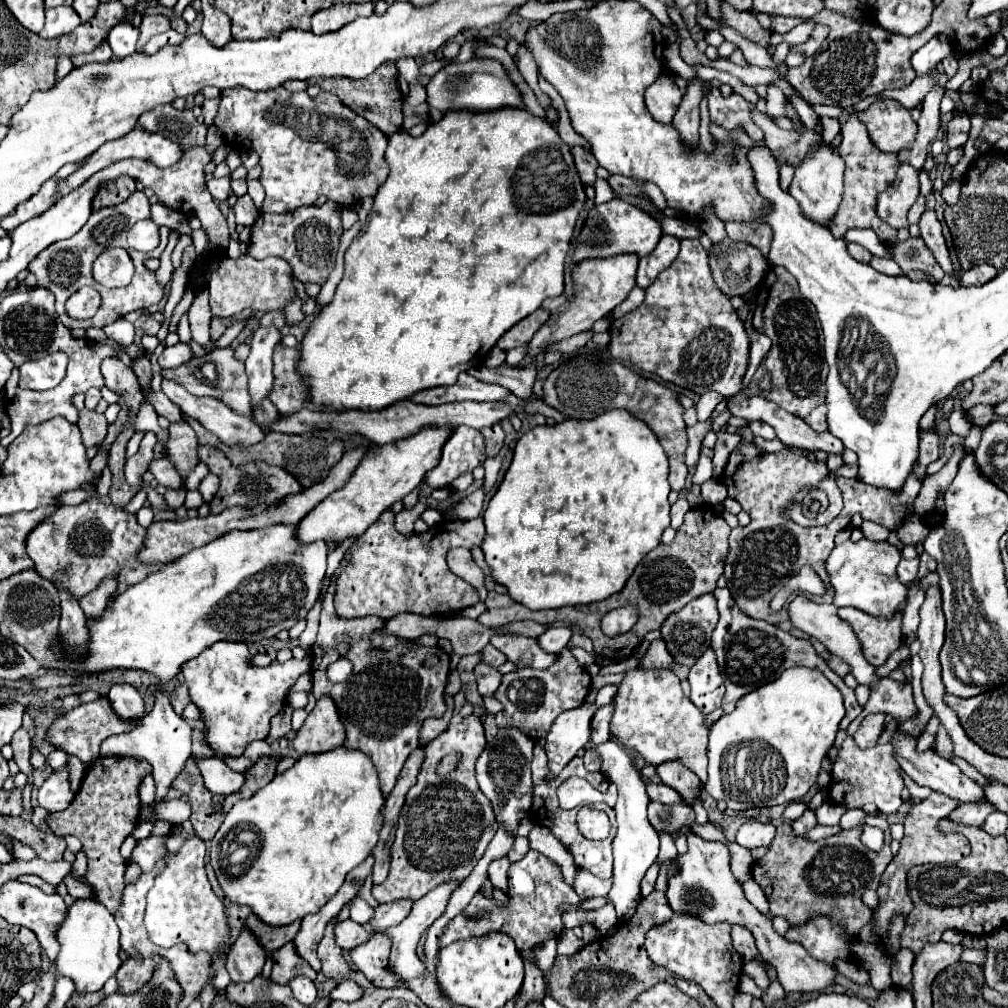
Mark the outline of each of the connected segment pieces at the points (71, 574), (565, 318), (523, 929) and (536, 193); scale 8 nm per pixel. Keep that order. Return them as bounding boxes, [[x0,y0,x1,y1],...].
[[26,497,162,599],[526,255,638,357],[440,850,578,949],[300,109,586,411]]

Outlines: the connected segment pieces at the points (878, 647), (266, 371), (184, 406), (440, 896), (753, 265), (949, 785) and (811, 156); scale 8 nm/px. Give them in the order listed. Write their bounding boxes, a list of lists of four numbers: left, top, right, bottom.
[[838,607,902,667],[246,327,282,403],[160,379,266,445],[374,881,460,979],[708,239,768,297],[890,725,984,803],[790,141,844,225]]

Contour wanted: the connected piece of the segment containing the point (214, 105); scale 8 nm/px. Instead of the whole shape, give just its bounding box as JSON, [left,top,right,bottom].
[202,99,218,125]

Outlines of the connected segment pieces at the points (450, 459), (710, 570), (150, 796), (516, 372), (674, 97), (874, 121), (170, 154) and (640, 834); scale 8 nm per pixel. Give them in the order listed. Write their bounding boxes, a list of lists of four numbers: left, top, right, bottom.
[[426,425,486,489],[478,507,730,659],[140,775,154,805],[500,367,536,399],[646,75,682,123],[838,99,916,153],[58,129,182,197],[586,741,660,921]]

